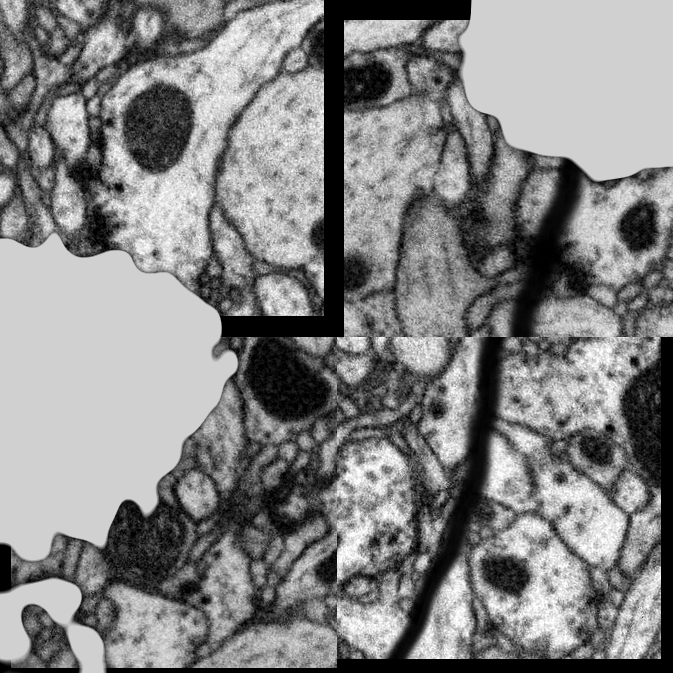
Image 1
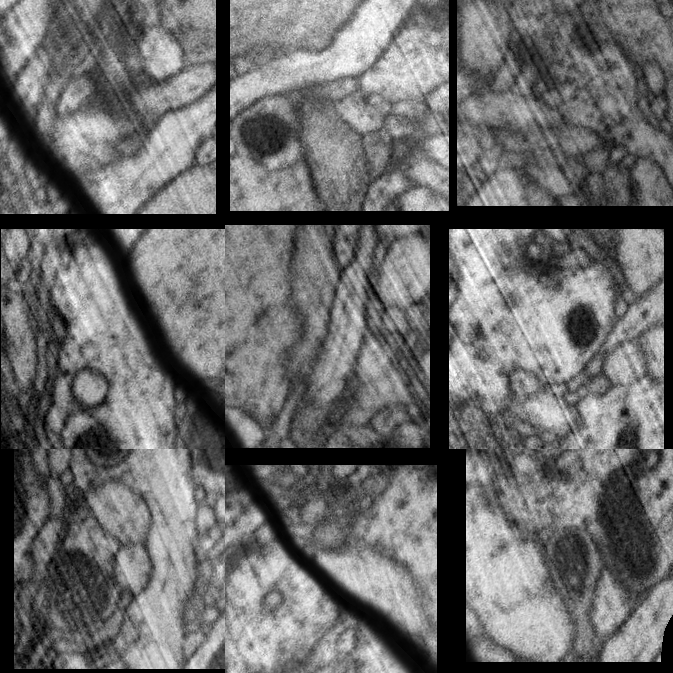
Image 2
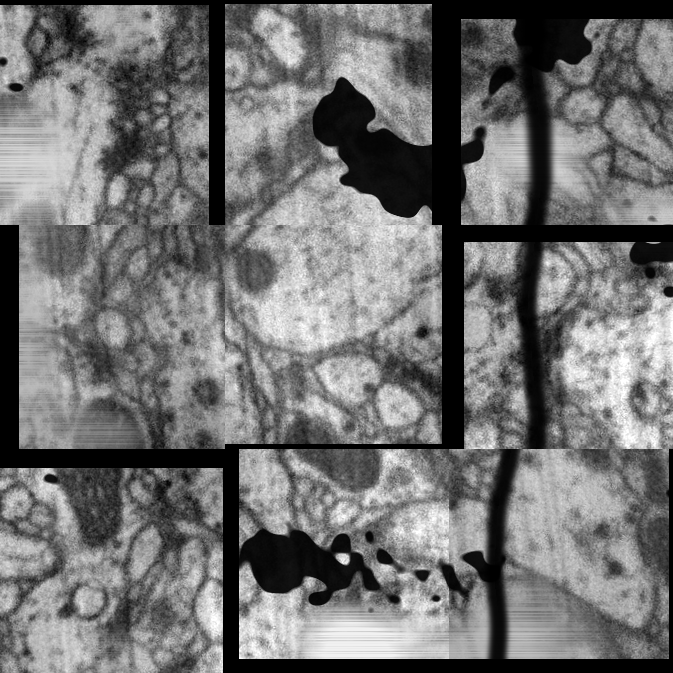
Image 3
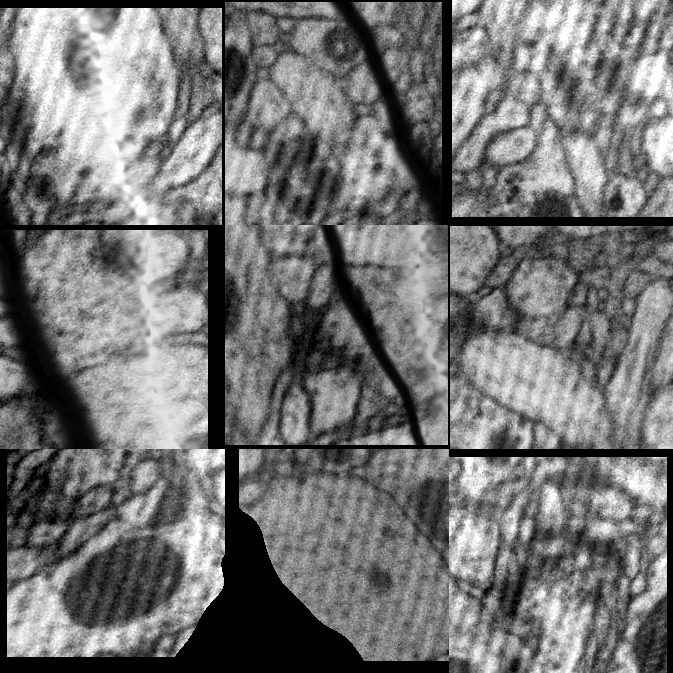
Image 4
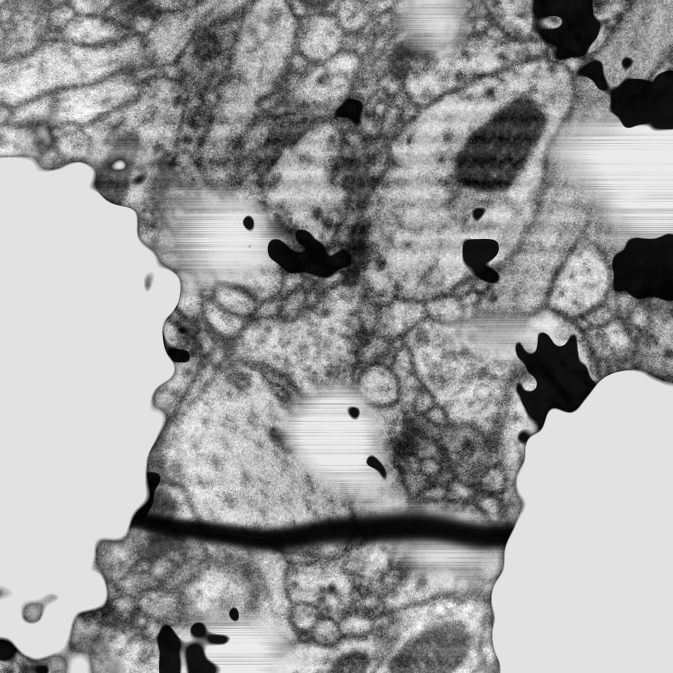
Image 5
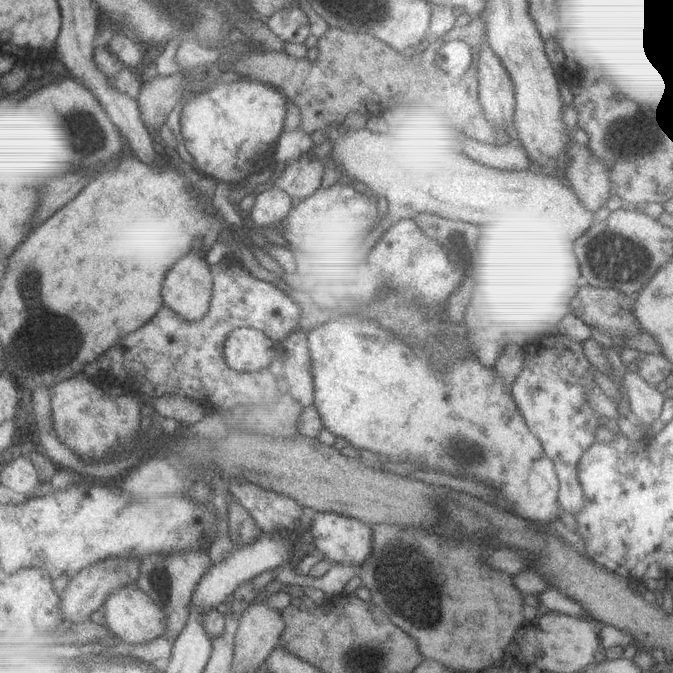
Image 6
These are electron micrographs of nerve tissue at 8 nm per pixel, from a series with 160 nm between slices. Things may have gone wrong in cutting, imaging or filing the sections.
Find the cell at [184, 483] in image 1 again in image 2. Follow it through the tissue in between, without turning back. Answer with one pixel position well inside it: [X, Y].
[132, 569]

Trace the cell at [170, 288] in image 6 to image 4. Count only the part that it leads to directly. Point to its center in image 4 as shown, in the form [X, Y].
[178, 309]

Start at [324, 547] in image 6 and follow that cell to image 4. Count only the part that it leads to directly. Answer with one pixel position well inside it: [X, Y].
[463, 247]

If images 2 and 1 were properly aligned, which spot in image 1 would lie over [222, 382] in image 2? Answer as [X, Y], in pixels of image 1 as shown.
[309, 264]

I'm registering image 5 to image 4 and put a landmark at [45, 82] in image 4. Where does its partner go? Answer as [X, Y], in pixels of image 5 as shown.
[442, 141]

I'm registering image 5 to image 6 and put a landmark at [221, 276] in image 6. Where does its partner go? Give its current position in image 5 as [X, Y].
[301, 390]

